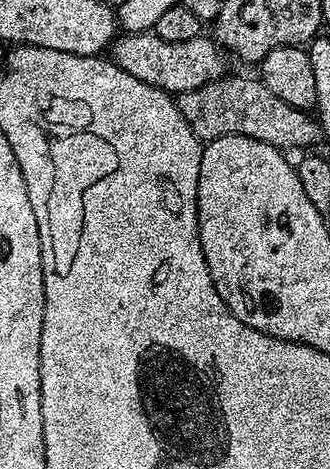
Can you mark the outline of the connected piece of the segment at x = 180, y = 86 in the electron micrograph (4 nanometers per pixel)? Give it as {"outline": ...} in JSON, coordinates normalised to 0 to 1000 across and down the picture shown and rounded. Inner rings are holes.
{"outline":[[[467,66],[367,72],[336,96],[336,126],[385,149],[385,158],[409,158],[421,175],[445,175],[445,183],[470,183],[497,196],[545,200],[567,192],[603,192],[609,183],[673,168],[688,154],[685,113],[627,77],[594,77],[579,90],[494,90],[494,81],[482,81]]]}

